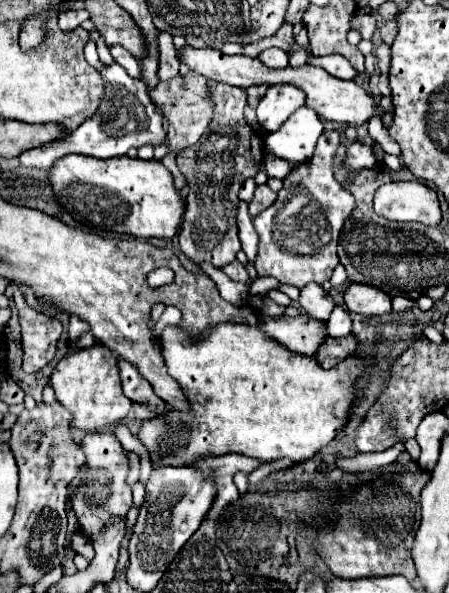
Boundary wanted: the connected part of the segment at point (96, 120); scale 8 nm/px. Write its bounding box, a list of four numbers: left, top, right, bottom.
[18,64,166,170]

